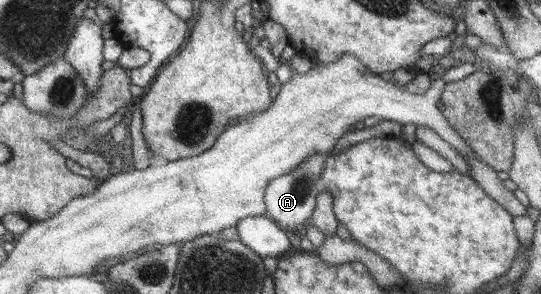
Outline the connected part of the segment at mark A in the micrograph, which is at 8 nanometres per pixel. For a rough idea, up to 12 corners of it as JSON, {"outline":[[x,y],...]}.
{"outline":[[313,153],[263,190],[265,216],[296,232],[324,190]]}

